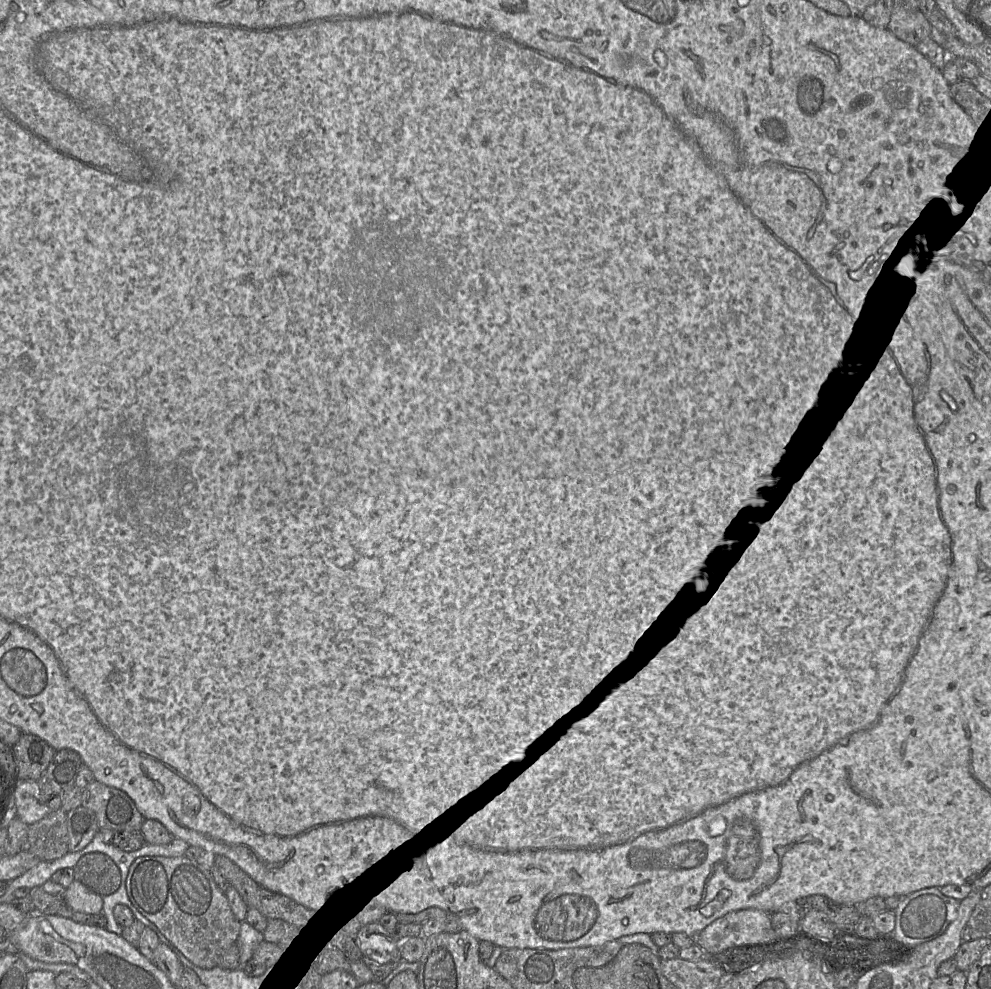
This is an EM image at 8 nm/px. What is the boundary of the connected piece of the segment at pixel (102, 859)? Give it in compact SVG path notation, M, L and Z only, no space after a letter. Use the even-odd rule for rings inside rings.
M89 852L74 866L74 880L104 897L116 892L120 885L116 869L115 863L105 854Z

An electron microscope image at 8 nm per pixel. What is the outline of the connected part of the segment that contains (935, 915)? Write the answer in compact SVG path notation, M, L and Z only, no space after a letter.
M930 887L915 891L894 909L895 928L889 935L909 947L915 947L941 935L958 916L960 901L942 894L939 888Z

